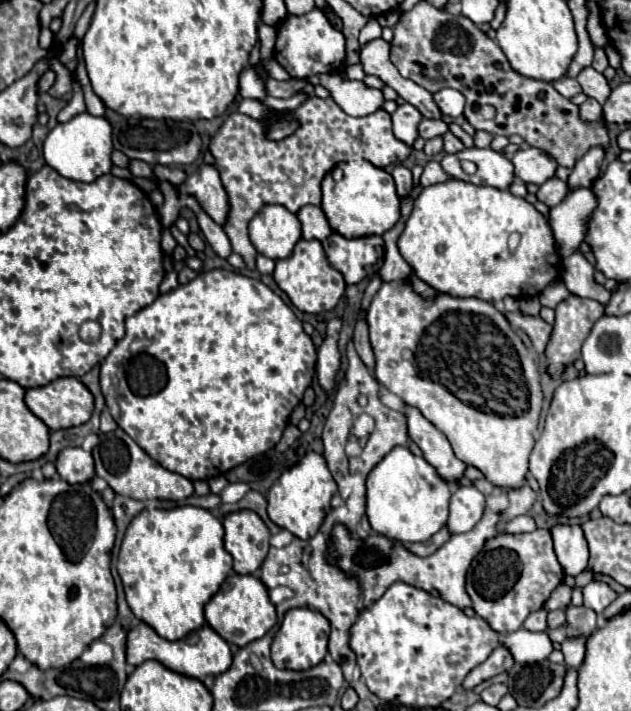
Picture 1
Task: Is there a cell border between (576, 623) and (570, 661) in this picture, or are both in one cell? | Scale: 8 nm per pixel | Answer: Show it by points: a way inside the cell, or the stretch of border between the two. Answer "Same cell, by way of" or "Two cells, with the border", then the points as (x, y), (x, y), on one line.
Two cells, with the border (561, 644), (567, 637), (570, 636), (589, 635)

